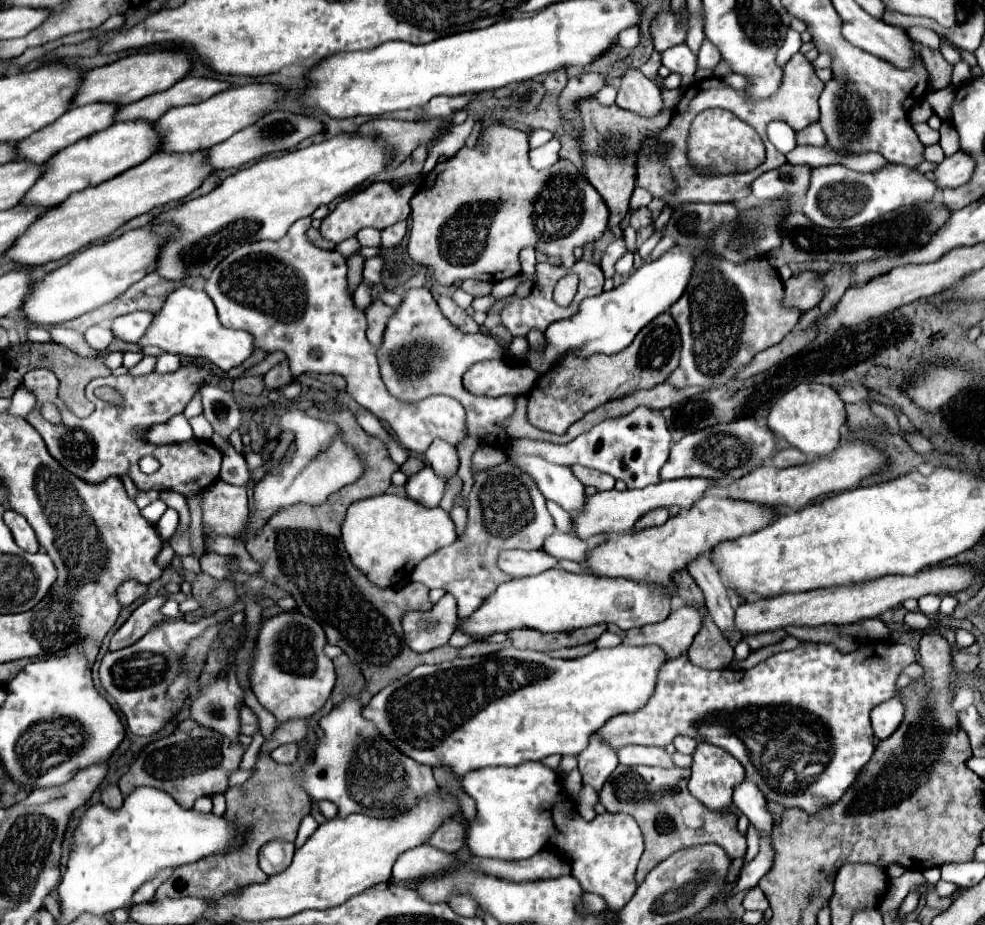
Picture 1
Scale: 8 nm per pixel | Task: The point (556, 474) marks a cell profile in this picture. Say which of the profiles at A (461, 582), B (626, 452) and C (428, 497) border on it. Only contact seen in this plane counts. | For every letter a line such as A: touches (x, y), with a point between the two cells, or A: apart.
A: touches (529, 476)
B: touches (542, 457)
C: apart

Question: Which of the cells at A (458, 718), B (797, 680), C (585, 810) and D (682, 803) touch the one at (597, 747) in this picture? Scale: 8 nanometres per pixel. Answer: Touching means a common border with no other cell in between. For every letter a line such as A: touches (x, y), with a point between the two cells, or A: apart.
A: touches (588, 742)
B: touches (607, 741)
C: touches (591, 786)
D: touches (607, 777)

